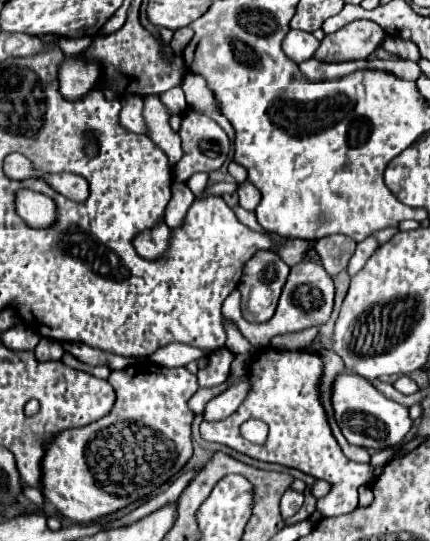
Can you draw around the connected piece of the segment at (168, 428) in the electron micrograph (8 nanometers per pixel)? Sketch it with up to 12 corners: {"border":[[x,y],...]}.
{"border":[[114,370],[114,408],[44,448],[42,494],[80,524],[192,456],[196,374]]}

